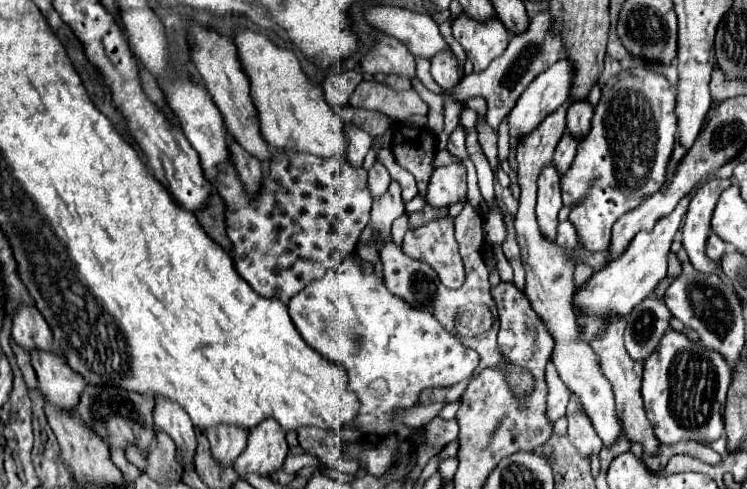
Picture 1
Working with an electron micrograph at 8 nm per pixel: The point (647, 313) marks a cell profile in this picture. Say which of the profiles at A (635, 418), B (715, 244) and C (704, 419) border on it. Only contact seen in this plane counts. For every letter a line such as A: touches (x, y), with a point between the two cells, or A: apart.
A: touches (624, 344)
B: apart
C: touches (657, 344)

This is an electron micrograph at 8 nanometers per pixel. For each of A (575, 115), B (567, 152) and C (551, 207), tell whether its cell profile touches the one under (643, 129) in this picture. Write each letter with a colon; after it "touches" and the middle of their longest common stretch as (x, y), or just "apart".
A: touches (590, 124)
B: touches (573, 158)
C: touches (560, 191)

